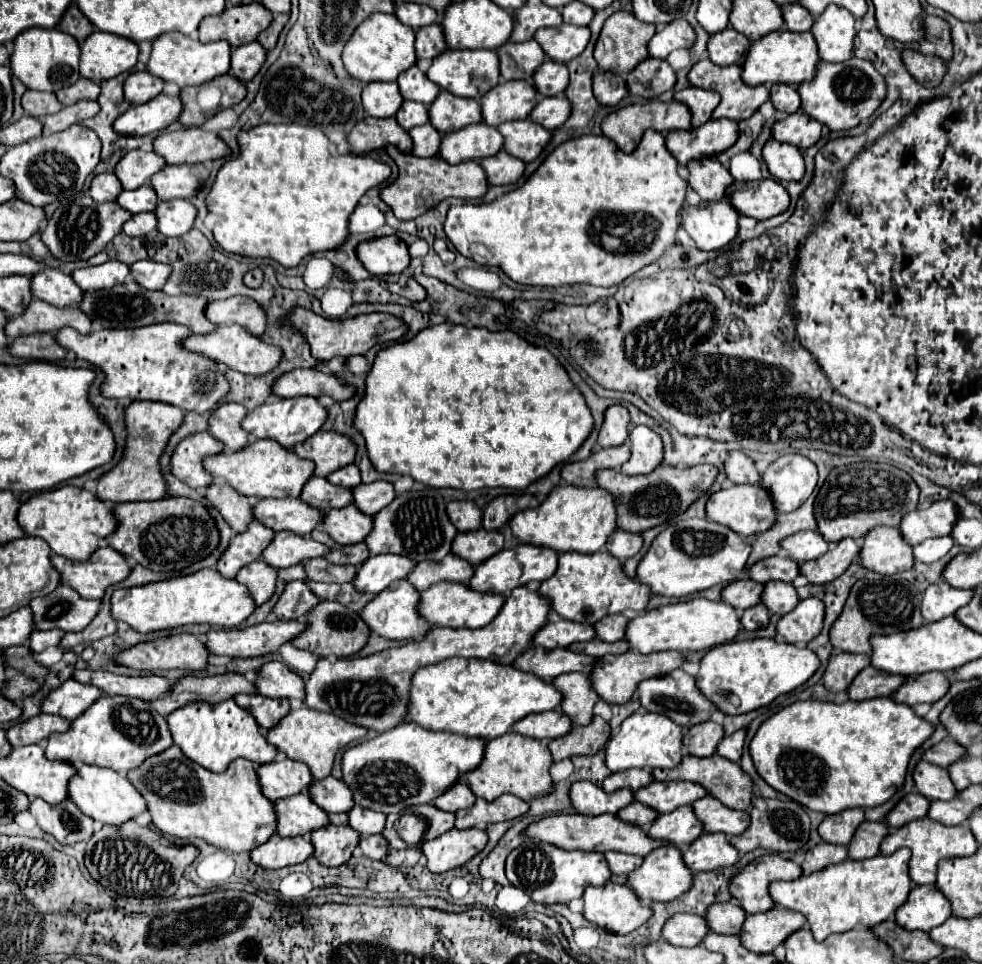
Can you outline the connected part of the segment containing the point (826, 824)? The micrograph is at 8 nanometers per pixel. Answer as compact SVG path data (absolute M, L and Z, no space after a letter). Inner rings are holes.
M851 809L851 811L843 811L839 815L829 815L819 825L819 835L827 843L847 845L851 841L851 837L855 835L855 829L863 821L865 821L863 809Z

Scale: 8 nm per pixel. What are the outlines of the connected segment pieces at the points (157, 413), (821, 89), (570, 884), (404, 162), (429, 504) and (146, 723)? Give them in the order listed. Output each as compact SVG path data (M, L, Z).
M135 401L125 411L127 423L127 449L123 461L105 473L97 485L97 497L101 501L125 503L125 501L157 501L167 495L167 481L159 465L169 437L181 427L185 413L179 407L161 403L161 401Z
M853 57L847 63L819 61L815 69L815 77L807 83L801 83L797 91L801 95L801 109L807 115L827 125L831 131L841 131L841 129L851 129L861 121L869 119L885 99L887 89L885 89L885 79L873 69L869 61Z
M527 841L513 849L507 857L505 867L507 879L517 889L525 891L537 903L567 903L571 899L583 897L585 887L601 887L609 881L611 871L607 867L603 853L591 851L567 851L543 841Z
M387 145L387 155L397 163L399 175L397 179L383 187L379 197L393 209L395 217L399 219L415 219L423 213L427 213L431 207L435 207L445 197L459 197L459 199L479 199L485 195L489 183L479 167L477 161L463 161L457 165L449 165L441 157L415 157L409 153L401 153L397 147Z
M427 485L397 495L393 503L389 503L373 517L373 531L365 539L371 555L397 553L413 561L441 561L447 553L451 553L451 543L457 535L457 529L451 525L445 507L447 503L441 493Z
M103 695L71 723L67 733L57 733L47 739L45 755L51 761L67 761L71 765L87 763L127 773L139 767L143 759L159 755L171 745L173 739L165 717L161 717L157 711L151 711L149 703L131 697Z

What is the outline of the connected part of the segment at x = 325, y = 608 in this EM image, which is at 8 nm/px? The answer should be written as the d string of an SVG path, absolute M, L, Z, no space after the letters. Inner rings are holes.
M335 601L319 603L307 617L309 617L307 629L303 631L303 635L293 639L291 643L297 649L305 649L305 651L311 651L311 653L317 651L317 655L323 655L323 657L329 657L329 655L335 655L335 657L355 655L367 645L367 639L371 635L367 623L361 619L359 613L355 613L355 611L347 609L345 605L335 603Z

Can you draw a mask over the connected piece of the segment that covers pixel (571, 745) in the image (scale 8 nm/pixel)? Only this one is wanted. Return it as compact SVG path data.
M595 717L591 725L579 727L575 725L569 735L553 739L549 743L549 751L555 761L563 761L577 755L591 755L601 751L611 737L611 727L605 719Z

